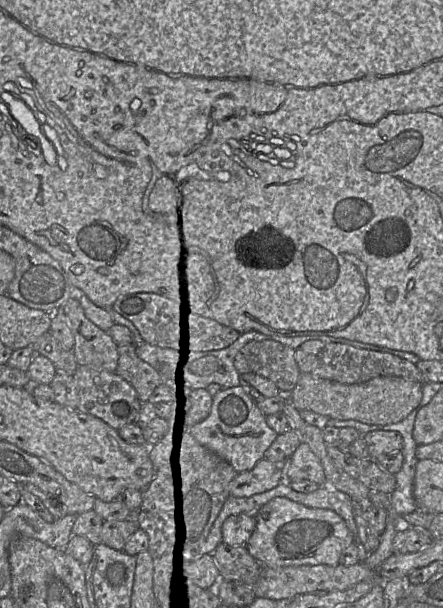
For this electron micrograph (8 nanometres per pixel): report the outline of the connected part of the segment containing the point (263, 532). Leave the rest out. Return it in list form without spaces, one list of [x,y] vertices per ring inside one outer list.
[[[285,497],[273,498],[254,515],[256,526],[245,546],[264,567],[336,566],[343,550],[354,542],[353,534],[336,512],[309,508]]]

